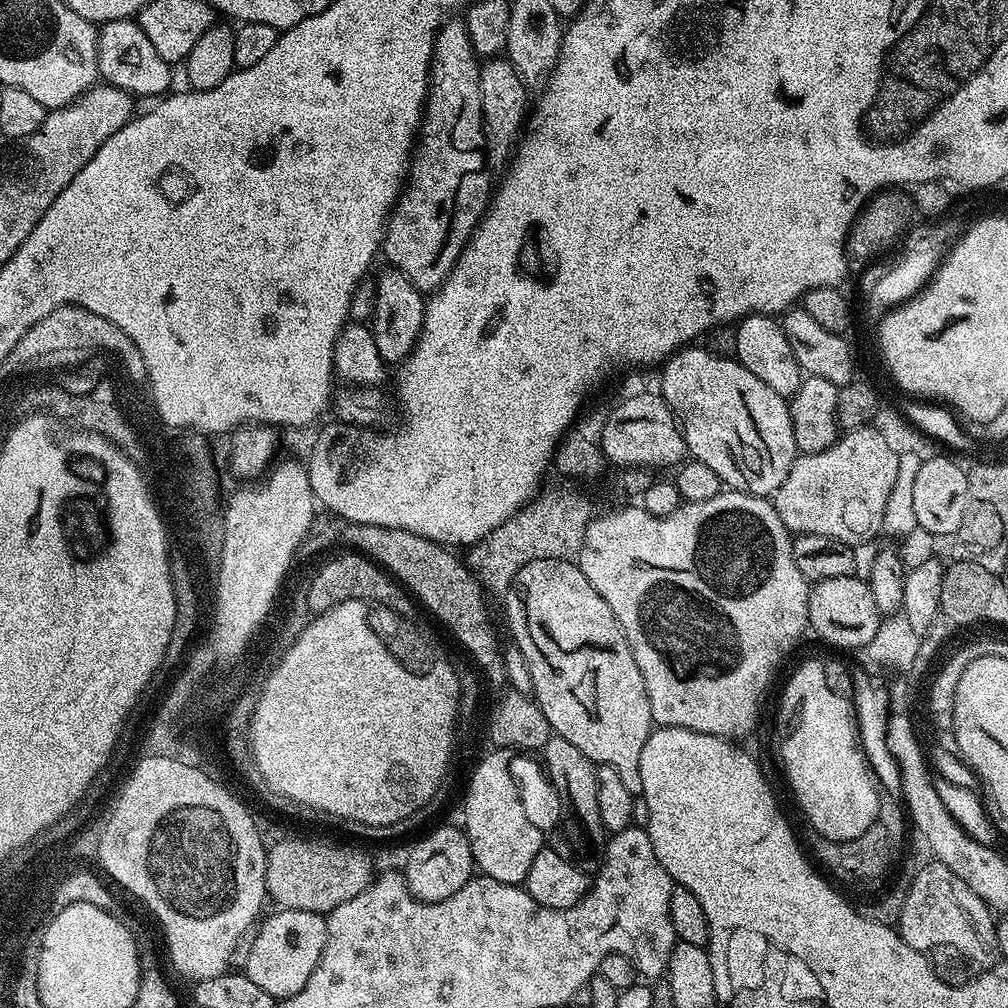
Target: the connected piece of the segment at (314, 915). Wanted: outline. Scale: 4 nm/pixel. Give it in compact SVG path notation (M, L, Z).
M282 908L273 913L273 916L265 915L264 925L262 920L256 928L254 946L251 947L250 958L243 971L250 978L250 982L262 986L266 994L275 996L277 1001L282 1001L297 996L302 986L310 982L310 974L314 974L322 958L328 922L319 912Z

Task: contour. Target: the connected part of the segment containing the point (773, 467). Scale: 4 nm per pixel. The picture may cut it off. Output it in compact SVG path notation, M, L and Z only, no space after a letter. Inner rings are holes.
M685 346L681 348L679 352L669 356L664 361L659 372L660 387L658 387L658 392L663 396L665 402L669 404L670 410L676 416L680 432L684 435L687 455L691 459L710 466L710 470L714 470L714 474L718 474L721 485L727 486L733 492L745 492L751 496L763 496L765 498L775 494L782 486L782 482L786 482L786 474L790 474L790 466L796 461L798 455L796 443L794 442L794 426L788 409L789 401L783 396L774 394L774 390L770 390L770 386L766 386L766 382L760 381L759 378L754 378L754 374L750 374L750 370L746 370L746 366L742 366L739 360L716 357L714 353L709 352L707 347L704 346Z

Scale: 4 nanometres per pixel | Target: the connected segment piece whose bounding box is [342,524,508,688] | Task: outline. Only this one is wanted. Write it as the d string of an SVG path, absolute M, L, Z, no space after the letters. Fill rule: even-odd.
M348 524L342 540L352 547L349 549L380 565L396 582L415 588L430 609L439 612L444 620L456 626L461 639L459 647L468 651L467 659L475 665L479 675L496 688L507 685L504 648L496 637L496 628L492 625L491 618L488 617L488 604L484 601L485 589L467 563L452 553L455 551L422 538L410 530L369 524Z

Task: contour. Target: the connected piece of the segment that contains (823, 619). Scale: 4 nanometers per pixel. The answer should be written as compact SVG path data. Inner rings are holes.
M859 575L818 580L808 589L808 628L836 648L864 649L878 634L881 619L869 581Z

